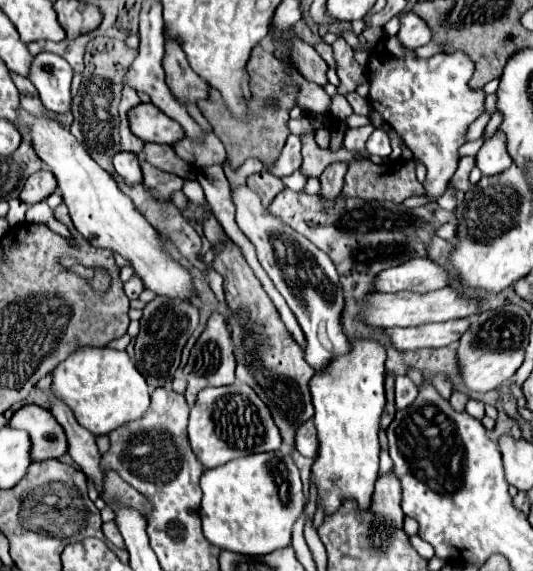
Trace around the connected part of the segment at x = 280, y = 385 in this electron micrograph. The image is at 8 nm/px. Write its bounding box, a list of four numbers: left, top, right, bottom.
[211,240,315,446]

